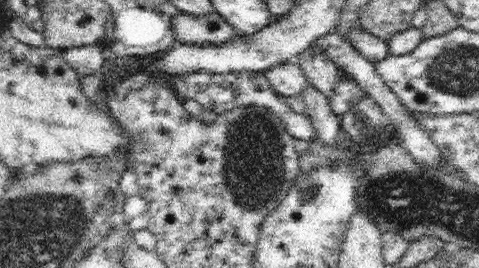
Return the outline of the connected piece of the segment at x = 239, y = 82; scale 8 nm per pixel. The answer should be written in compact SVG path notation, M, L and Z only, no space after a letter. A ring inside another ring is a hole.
M267 68L265 71L245 71L239 70L239 72L230 72L227 75L217 74L216 72L191 72L191 74L173 74L173 76L169 76L167 78L167 83L169 86L173 88L173 90L179 93L178 97L180 100L189 99L195 100L199 102L204 109L209 108L209 110L213 110L217 115L227 113L232 108L236 106L249 106L249 105L257 105L261 107L265 107L271 110L271 113L275 113L275 115L279 116L279 119L285 123L285 129L287 132L293 137L301 140L313 140L313 136L315 136L315 129L313 128L313 123L307 114L301 114L295 112L286 102L284 98L279 97L273 89L271 89L271 85L267 80L267 77L264 75L270 68Z

